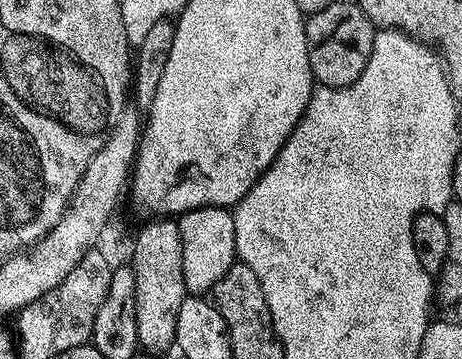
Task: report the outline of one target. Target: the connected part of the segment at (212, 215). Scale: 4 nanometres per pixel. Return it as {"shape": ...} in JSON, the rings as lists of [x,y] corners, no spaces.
{"shape":[[[225,206],[196,208],[177,219],[184,260],[184,284],[190,296],[206,296],[236,260],[236,224]]]}

